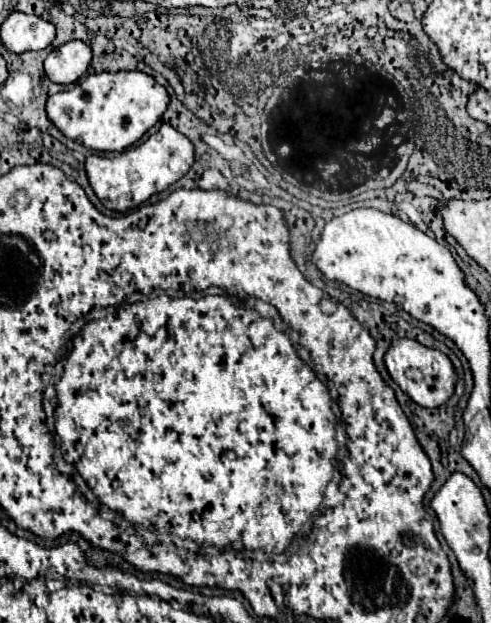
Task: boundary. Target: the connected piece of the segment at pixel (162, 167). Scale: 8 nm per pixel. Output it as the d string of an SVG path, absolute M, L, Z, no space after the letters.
M165 123L161 125L157 133L149 135L147 141L123 153L117 153L115 157L89 153L85 159L85 169L87 169L89 183L95 195L101 199L101 203L109 209L125 211L125 209L141 205L153 193L165 191L169 185L179 181L191 169L195 161L193 153L195 153L193 143L183 133L179 133L175 127Z

